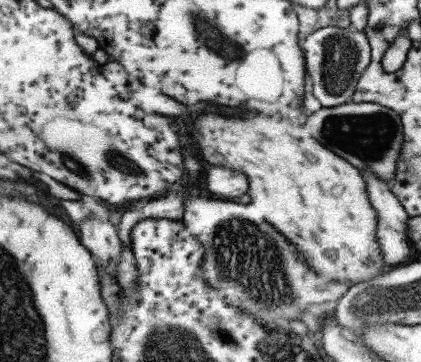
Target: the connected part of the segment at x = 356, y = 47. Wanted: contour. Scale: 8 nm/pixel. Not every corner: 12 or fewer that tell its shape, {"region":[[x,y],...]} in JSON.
{"region":[[364,32],[308,34],[309,92],[322,108],[351,101],[371,62]]}

